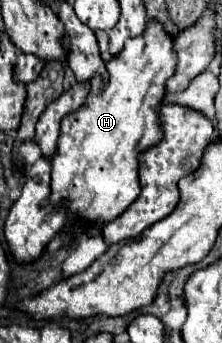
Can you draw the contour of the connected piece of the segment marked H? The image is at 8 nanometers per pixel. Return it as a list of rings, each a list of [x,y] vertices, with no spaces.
[[[149,18],[145,32],[129,38],[125,48],[105,62],[109,74],[105,84],[99,76],[91,80],[91,86],[89,82],[77,82],[49,104],[37,122],[35,134],[35,142],[41,146],[43,156],[49,158],[57,152],[53,158],[49,200],[59,202],[67,198],[73,216],[101,228],[139,196],[137,154],[157,144],[163,136],[159,110],[167,92],[165,82],[173,76],[175,66],[177,52],[173,50],[173,38],[159,20]]]

